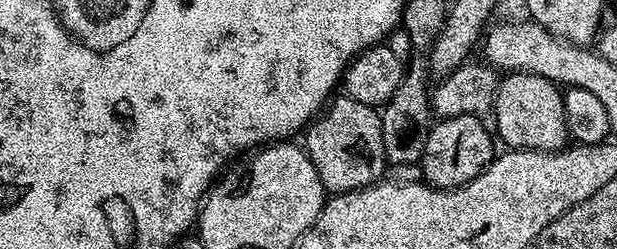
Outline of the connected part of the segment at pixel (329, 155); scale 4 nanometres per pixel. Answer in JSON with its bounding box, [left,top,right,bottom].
[304,93,388,192]

